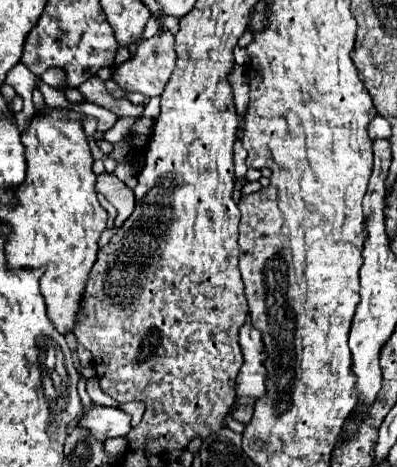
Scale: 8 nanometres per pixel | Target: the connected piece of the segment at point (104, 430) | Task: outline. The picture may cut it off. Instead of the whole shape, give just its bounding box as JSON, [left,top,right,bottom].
[79,403,131,441]

